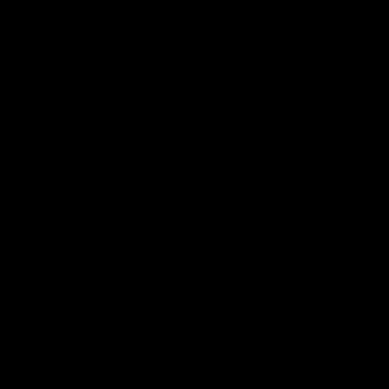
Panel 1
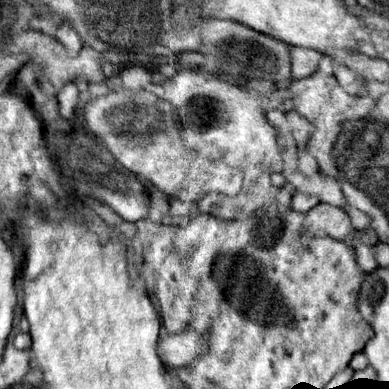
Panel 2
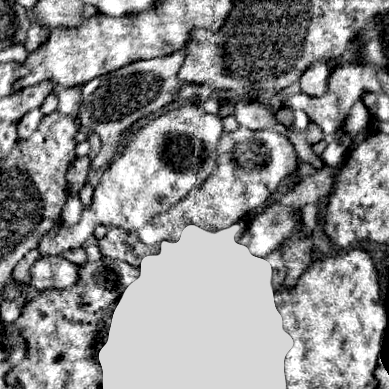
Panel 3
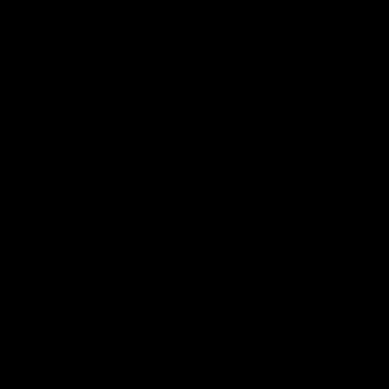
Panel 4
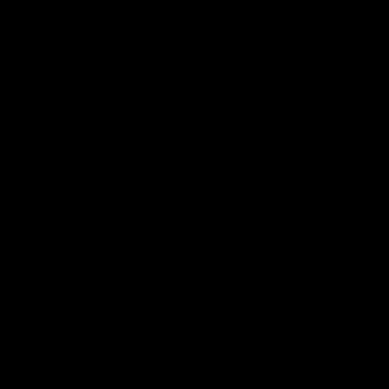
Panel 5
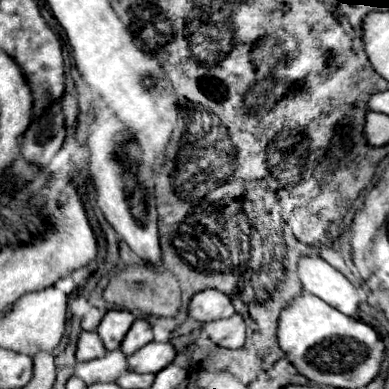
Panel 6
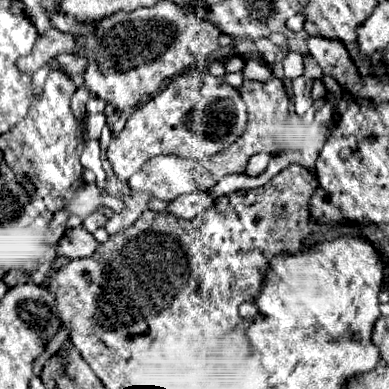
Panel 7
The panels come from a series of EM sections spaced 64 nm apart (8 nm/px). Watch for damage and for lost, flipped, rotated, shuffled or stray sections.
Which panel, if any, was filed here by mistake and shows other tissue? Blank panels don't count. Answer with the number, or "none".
6

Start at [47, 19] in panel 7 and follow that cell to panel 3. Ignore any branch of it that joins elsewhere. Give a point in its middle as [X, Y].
[55, 11]

